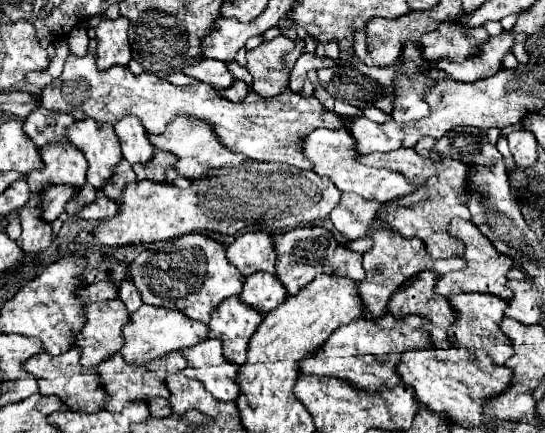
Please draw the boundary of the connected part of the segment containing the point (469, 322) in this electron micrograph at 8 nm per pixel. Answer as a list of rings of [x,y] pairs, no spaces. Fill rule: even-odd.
[[[458,294],[454,298],[446,298],[450,302],[450,306],[454,306],[458,320],[454,322],[454,326],[448,330],[448,336],[452,338],[452,342],[456,342],[460,346],[460,342],[466,342],[466,348],[470,350],[478,350],[484,348],[492,358],[494,364],[504,364],[512,354],[512,344],[510,340],[502,334],[500,330],[500,320],[504,318],[504,310],[506,310],[506,300],[500,300],[492,294]]]

